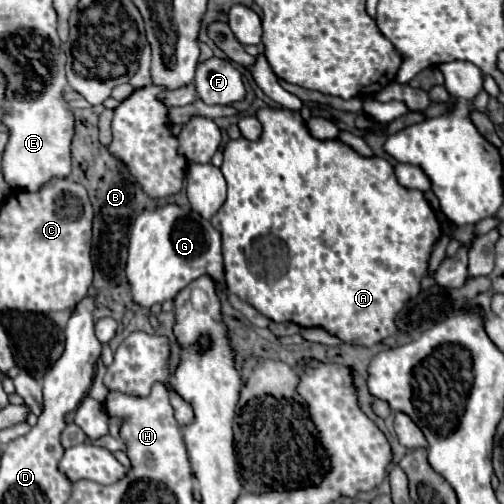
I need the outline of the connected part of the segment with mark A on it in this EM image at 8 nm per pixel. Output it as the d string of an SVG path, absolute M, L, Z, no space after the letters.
M260 108L256 118L262 122L262 136L258 142L254 140L230 140L224 146L224 162L222 174L228 182L228 198L216 216L210 220L212 226L222 236L222 257L224 265L224 280L230 294L236 294L242 302L256 308L262 316L272 322L294 322L302 328L324 328L328 334L338 336L344 344L360 344L360 346L374 346L380 340L392 336L396 332L394 318L402 310L402 306L420 292L420 280L428 272L430 252L436 240L442 234L442 224L436 218L432 206L424 198L420 190L410 190L398 184L394 176L394 168L388 160L380 156L362 156L352 146L344 144L338 138L332 140L318 140L314 138L300 112L286 110L286 108Z

